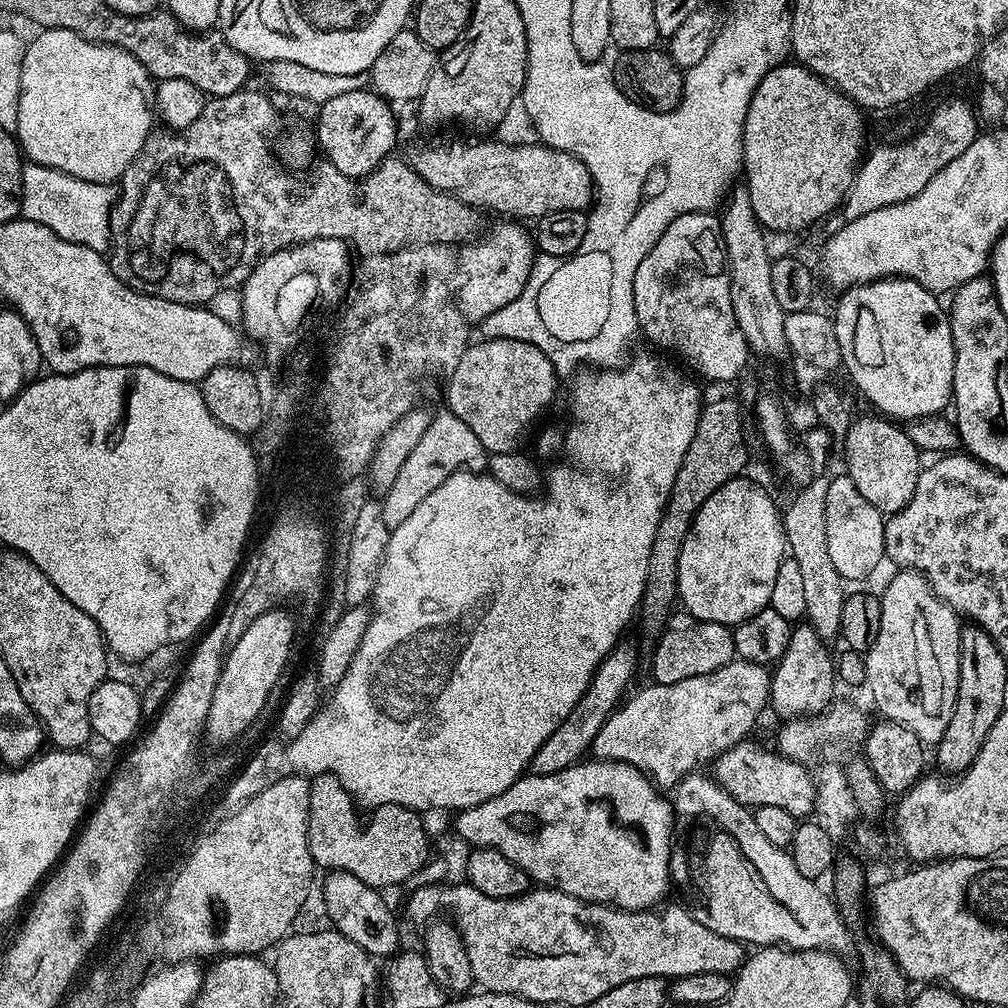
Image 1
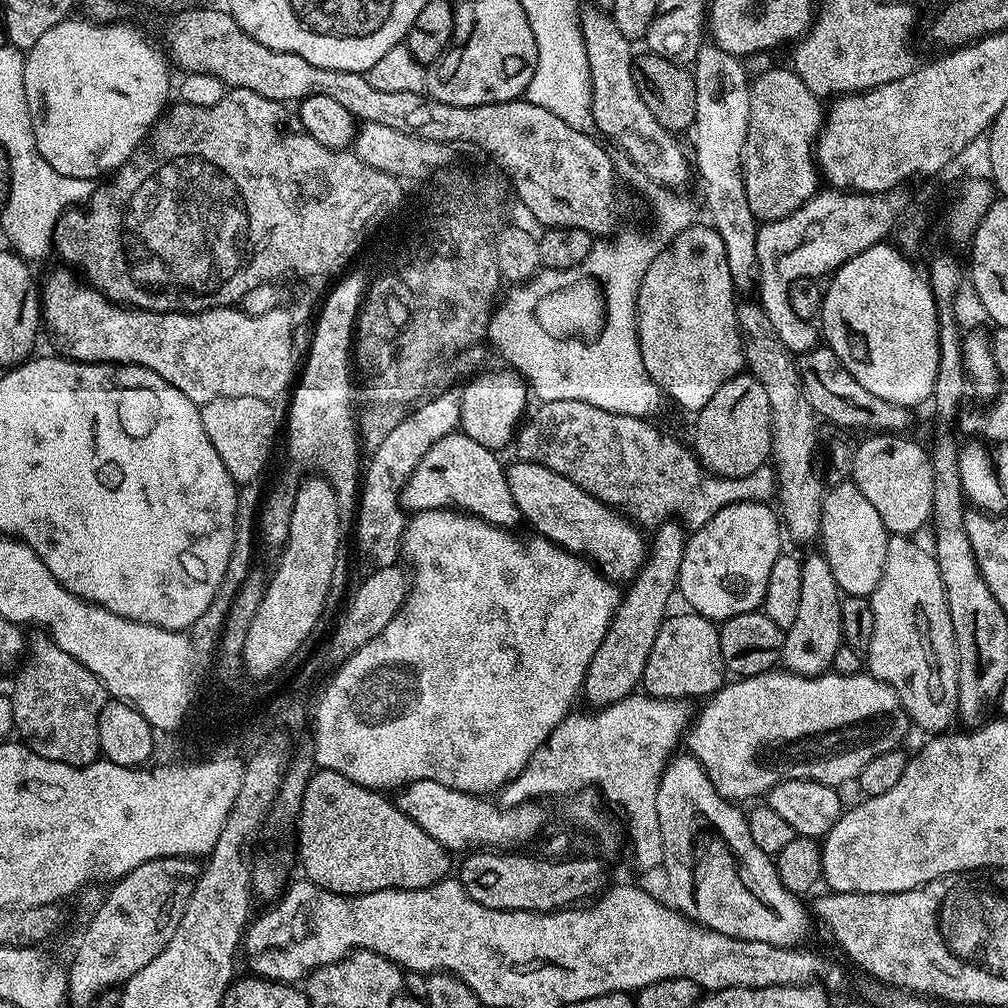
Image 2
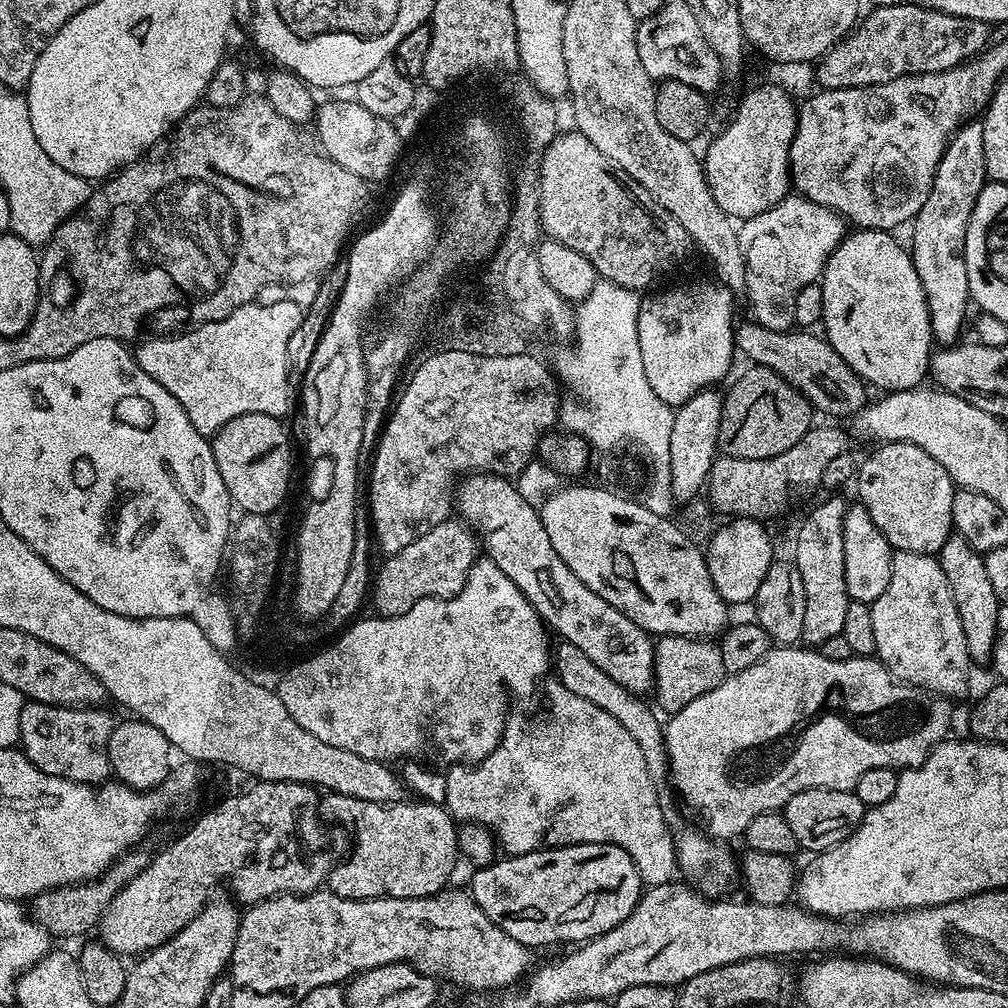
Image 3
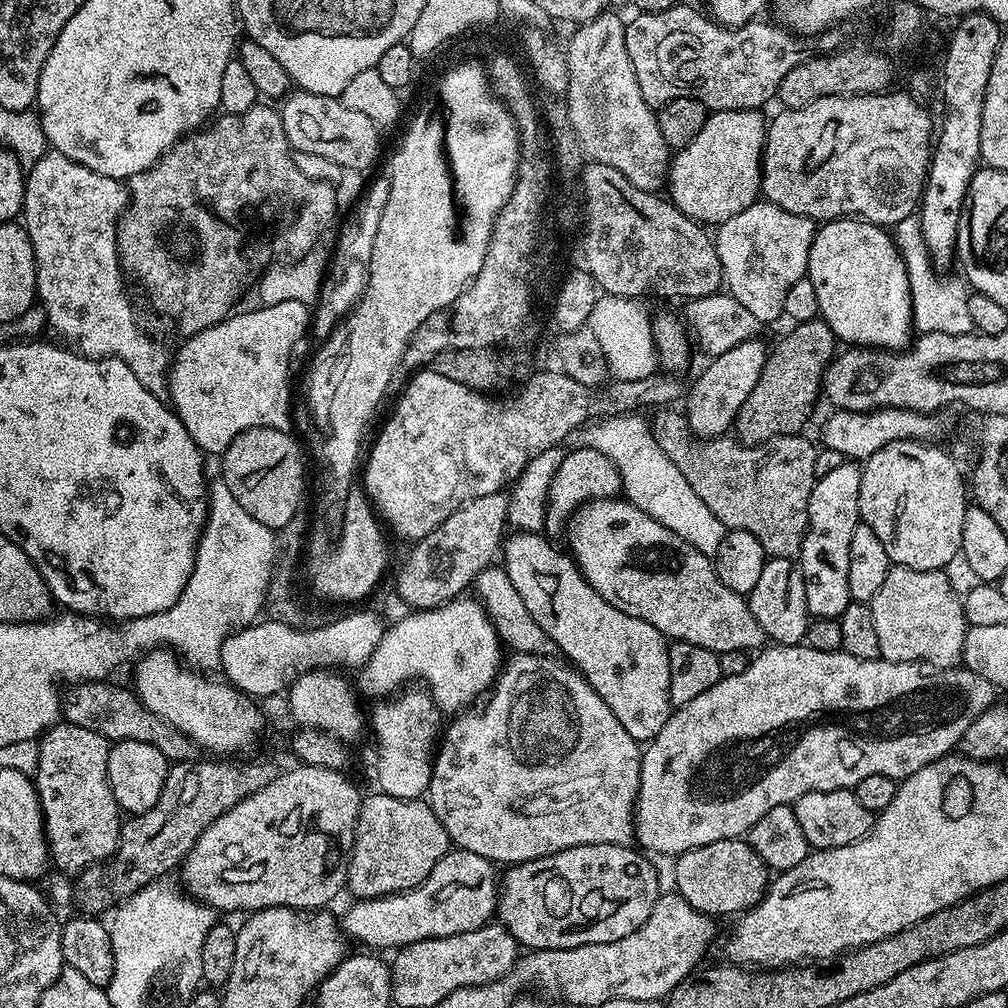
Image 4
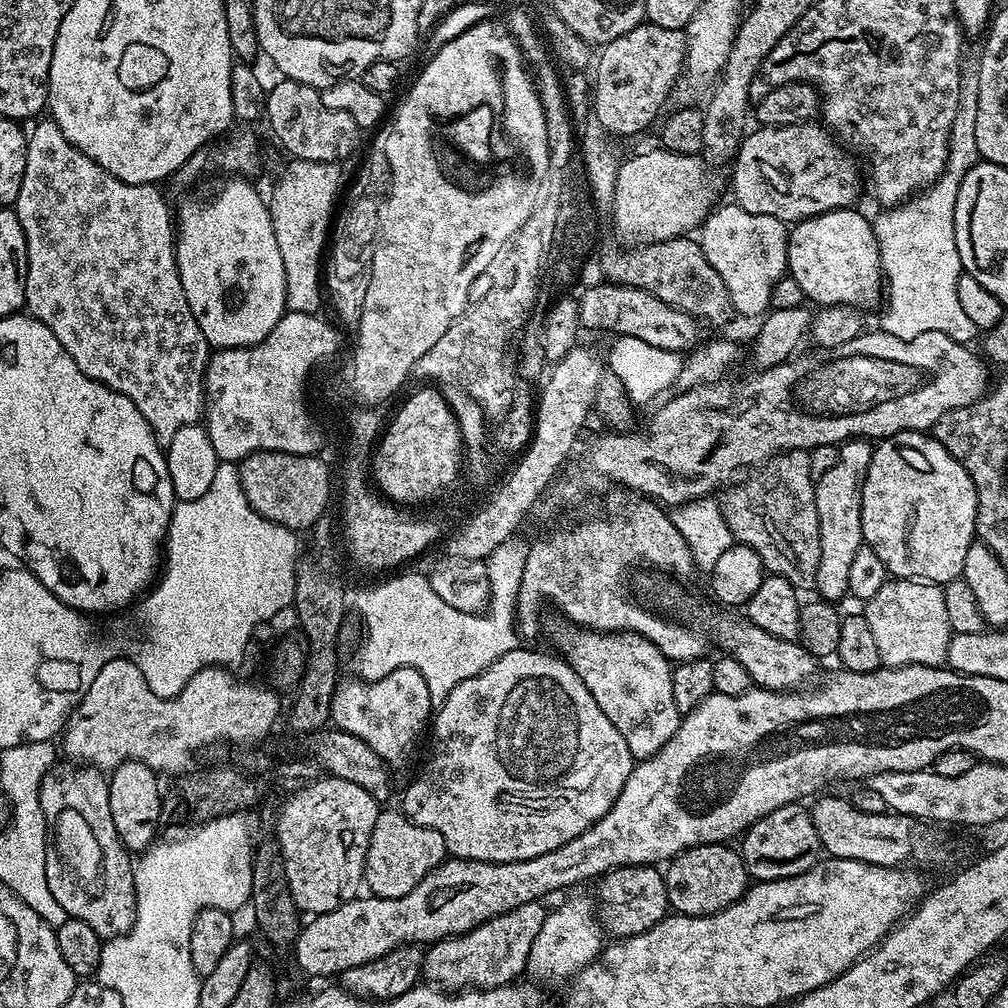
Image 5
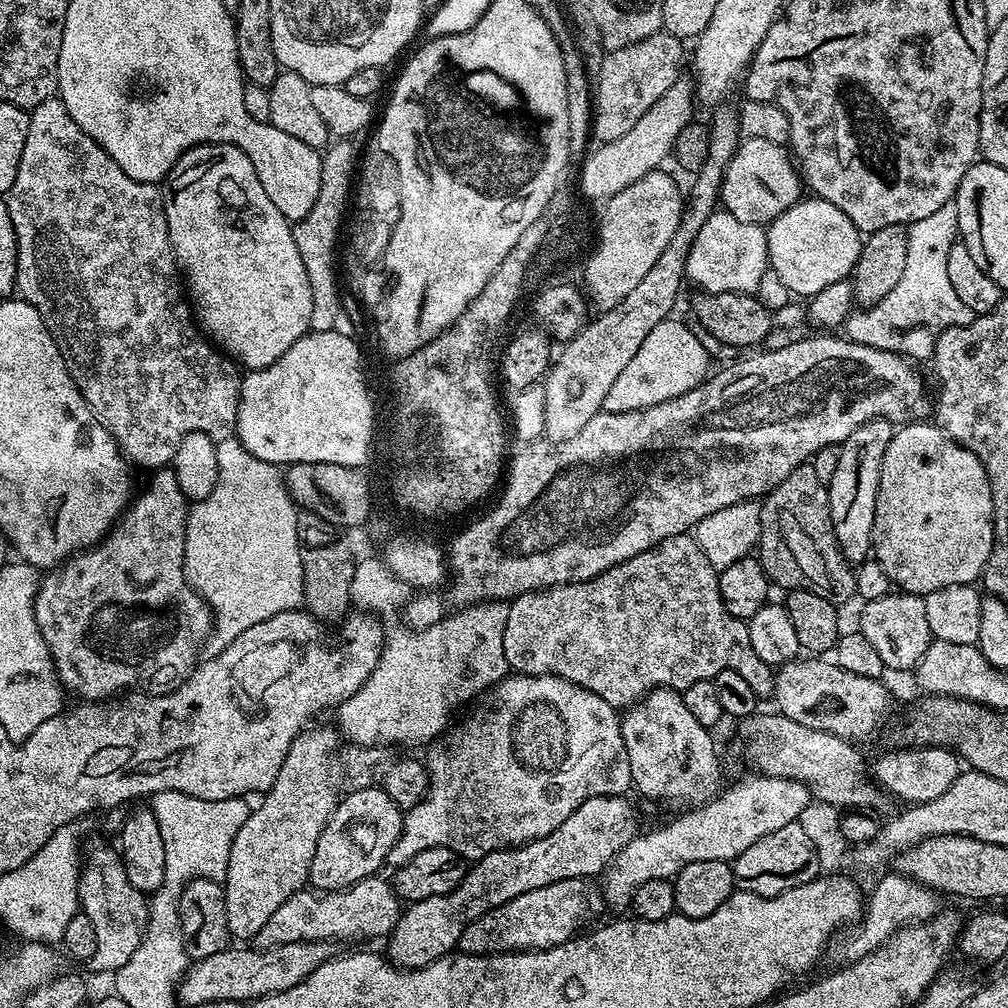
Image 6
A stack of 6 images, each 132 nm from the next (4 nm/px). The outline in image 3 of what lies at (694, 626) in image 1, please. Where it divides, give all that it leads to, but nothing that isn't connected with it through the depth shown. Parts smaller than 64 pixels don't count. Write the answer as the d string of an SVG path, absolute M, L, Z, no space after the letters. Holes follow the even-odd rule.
M662 636L656 645L656 678L654 697L668 714L682 711L694 698L702 698L714 686L723 682L726 675L722 666L722 654L711 639L698 636Z

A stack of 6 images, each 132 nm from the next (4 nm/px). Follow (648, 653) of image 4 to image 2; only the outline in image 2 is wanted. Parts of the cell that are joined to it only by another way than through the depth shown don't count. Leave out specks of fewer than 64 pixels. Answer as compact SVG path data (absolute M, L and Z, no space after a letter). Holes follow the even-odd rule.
M461 430L454 431L430 446L422 462L418 462L414 474L410 474L400 492L400 505L408 514L455 506L496 528L515 529L522 517L514 502L514 494L510 494L505 465L500 465L498 457L495 451L474 442Z

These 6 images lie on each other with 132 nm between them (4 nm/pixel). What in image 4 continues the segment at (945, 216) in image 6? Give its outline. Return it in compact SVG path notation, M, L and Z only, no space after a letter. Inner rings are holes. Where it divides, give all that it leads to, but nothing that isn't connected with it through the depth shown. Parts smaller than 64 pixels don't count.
M914 216L903 219L902 222L893 227L892 237L896 244L896 248L900 252L900 256L903 258L904 265L907 268L907 278L910 282L911 290L913 327L922 334L925 332L964 334L973 331L973 319L970 315L968 300L970 295L969 291L961 277L958 277L958 279L948 276L952 274L940 273L933 267L932 260L929 258L928 247L925 246L924 239L922 238L919 219Z

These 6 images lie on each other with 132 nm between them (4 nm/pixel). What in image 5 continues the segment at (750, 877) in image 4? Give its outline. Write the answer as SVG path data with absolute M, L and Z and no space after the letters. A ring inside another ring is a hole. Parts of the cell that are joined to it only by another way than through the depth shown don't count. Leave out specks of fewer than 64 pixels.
M724 842L699 844L698 847L680 852L667 863L663 877L667 886L669 907L675 913L690 917L715 916L744 896L750 877L739 851L730 847L732 846Z

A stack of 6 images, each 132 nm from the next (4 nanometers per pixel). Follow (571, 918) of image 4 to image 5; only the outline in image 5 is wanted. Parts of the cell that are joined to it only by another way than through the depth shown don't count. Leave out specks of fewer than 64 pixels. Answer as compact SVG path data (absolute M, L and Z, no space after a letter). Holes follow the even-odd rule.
M629 864L627 868L613 868L612 871L604 873L599 884L599 899L602 903L599 905L598 915L609 937L623 938L642 934L663 920L669 911L667 886L659 867Z

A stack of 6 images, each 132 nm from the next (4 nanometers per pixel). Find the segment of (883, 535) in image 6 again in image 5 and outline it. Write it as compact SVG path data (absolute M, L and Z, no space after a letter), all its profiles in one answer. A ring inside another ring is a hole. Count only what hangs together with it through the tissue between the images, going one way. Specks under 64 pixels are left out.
M899 432L893 436L884 437L873 447L872 457L868 463L866 478L862 486L862 534L864 535L864 543L870 546L870 550L874 550L874 554L878 554L878 558L882 558L882 566L886 566L889 577L902 580L922 580L929 584L941 586L950 583L951 580L961 579L966 562L966 550L970 550L970 546L977 539L977 514L978 498L970 474L966 474L964 467L956 461L954 454L950 454L950 450L946 450L946 446L942 446L936 441L935 435L924 432Z

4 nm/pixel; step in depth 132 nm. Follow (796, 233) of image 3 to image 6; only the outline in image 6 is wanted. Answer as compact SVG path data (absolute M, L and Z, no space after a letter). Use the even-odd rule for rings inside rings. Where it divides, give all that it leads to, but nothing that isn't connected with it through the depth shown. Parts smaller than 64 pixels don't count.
M717 210L710 218L706 218L706 226L698 230L698 238L694 238L694 246L690 246L684 274L689 281L693 280L704 294L756 294L762 276L769 268L767 231L761 225L738 222L734 214Z

